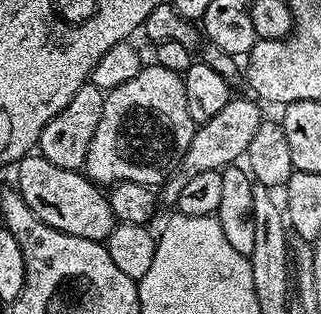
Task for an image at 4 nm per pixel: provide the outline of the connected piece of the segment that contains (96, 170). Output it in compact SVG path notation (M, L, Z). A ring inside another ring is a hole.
M146 64L128 84L105 91L105 96L96 136L92 136L92 145L88 147L86 177L106 188L119 182L161 187L188 152L196 129L192 116L188 116L182 75L157 64Z

